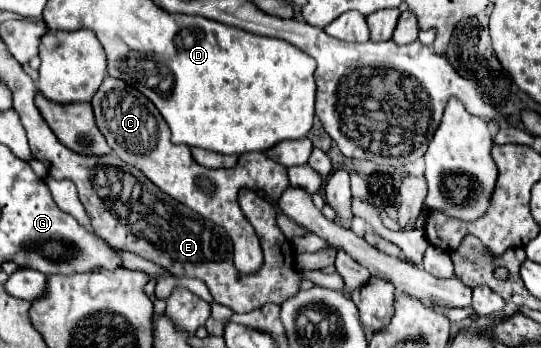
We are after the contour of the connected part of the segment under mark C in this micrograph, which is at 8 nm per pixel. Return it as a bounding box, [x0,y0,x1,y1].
[92,76,290,276]

